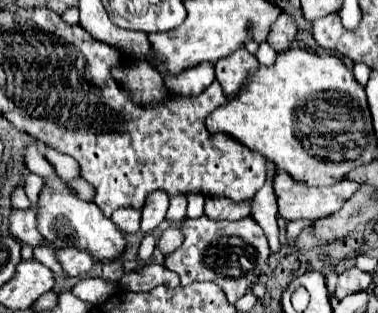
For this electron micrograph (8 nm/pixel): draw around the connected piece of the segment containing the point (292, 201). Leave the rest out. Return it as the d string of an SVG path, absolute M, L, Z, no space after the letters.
M275 169L273 191L277 195L277 215L285 221L321 219L333 215L355 191L357 183L341 181L331 187L307 187L295 183L285 171Z

